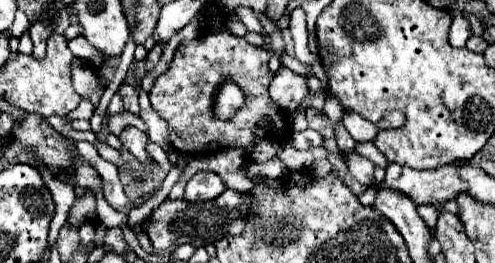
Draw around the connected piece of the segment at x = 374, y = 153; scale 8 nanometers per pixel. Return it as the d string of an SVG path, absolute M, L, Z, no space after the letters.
M357 144L357 152L361 154L361 156L365 156L367 160L371 160L375 166L381 166L383 170L389 166L389 162L387 162L387 158L379 152L379 148L375 146L375 144Z

